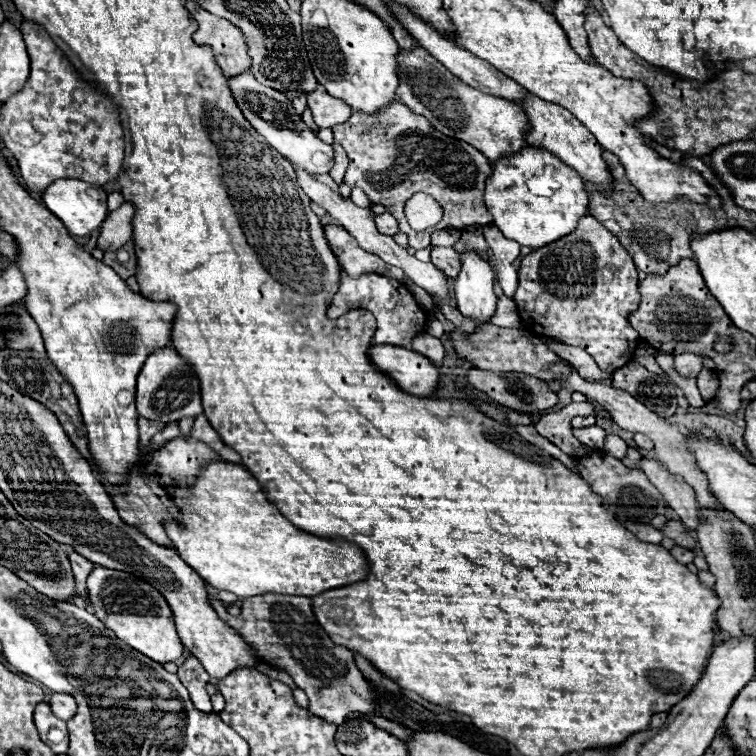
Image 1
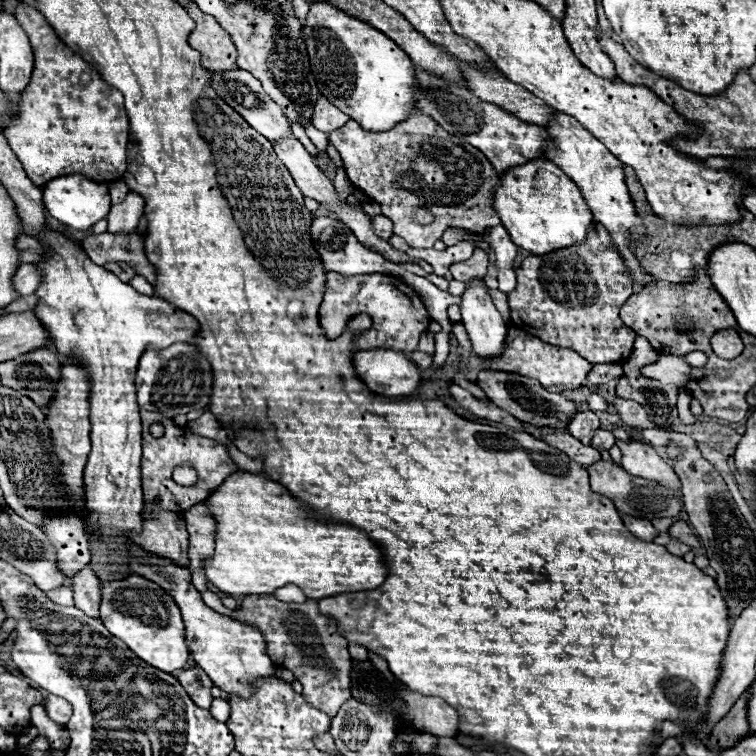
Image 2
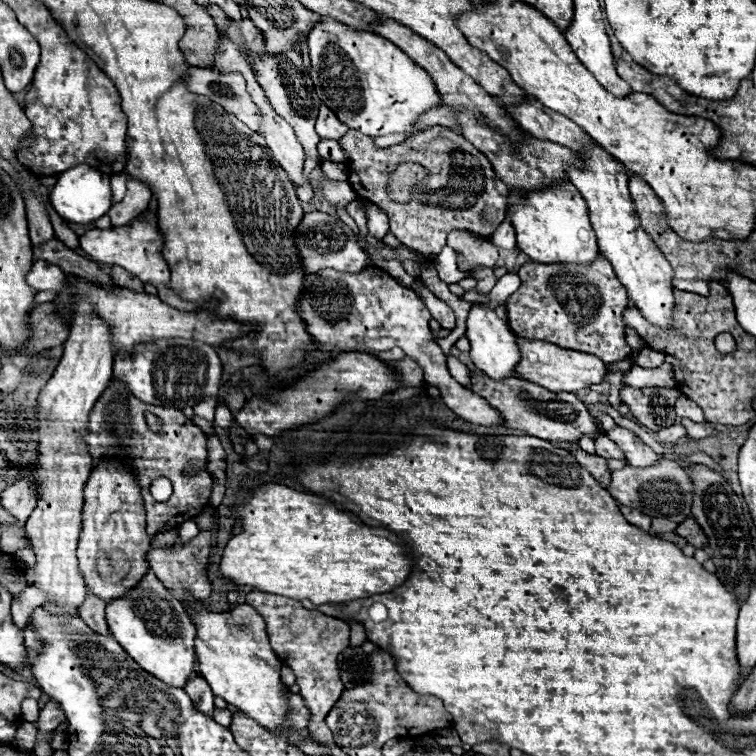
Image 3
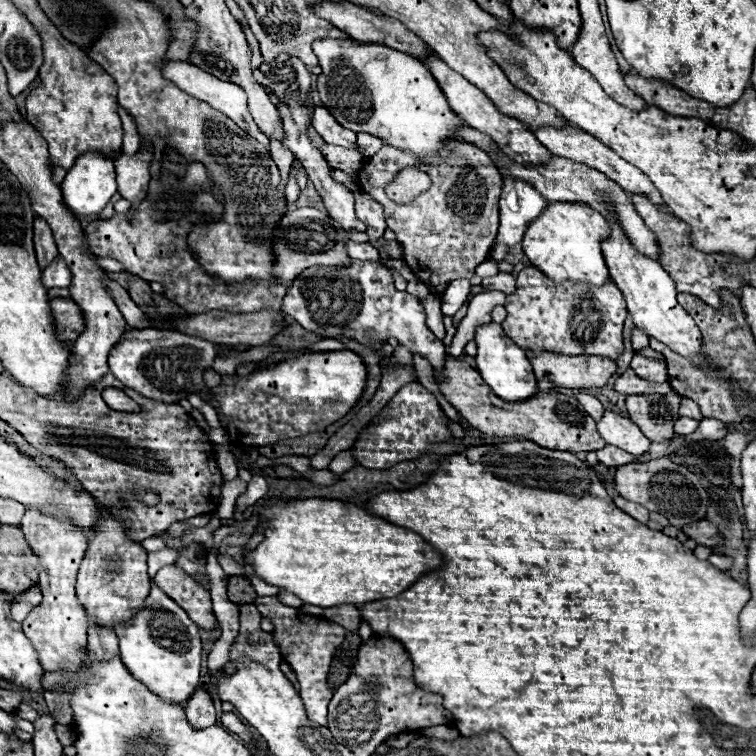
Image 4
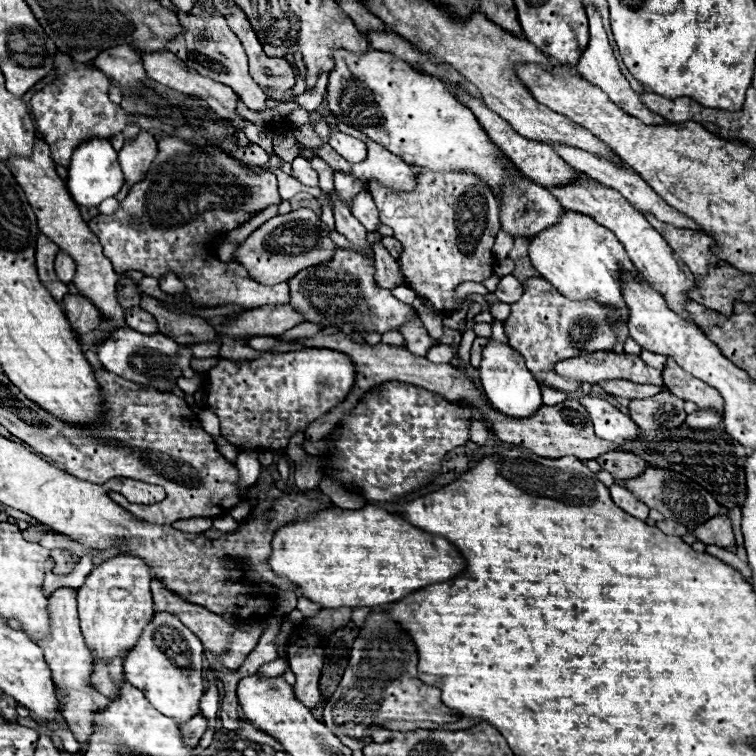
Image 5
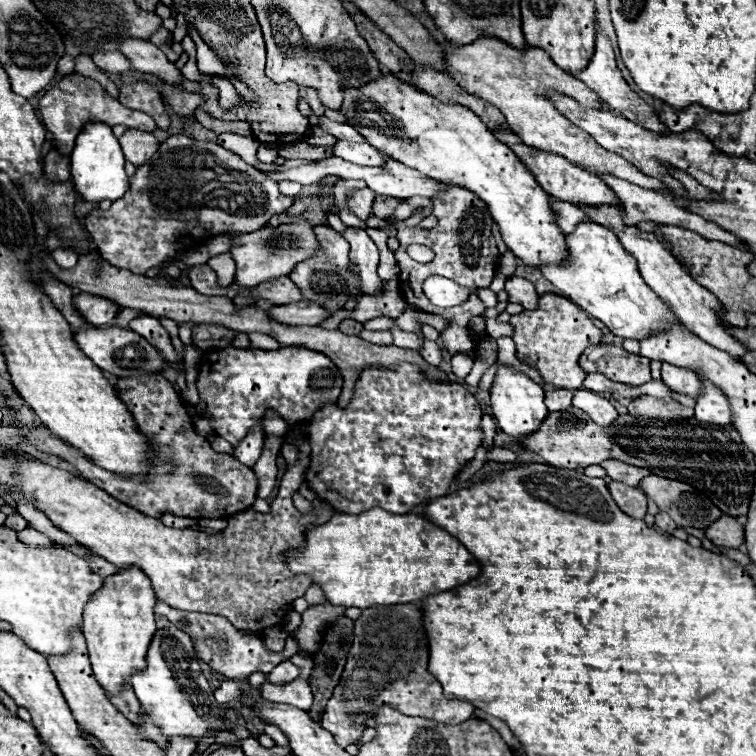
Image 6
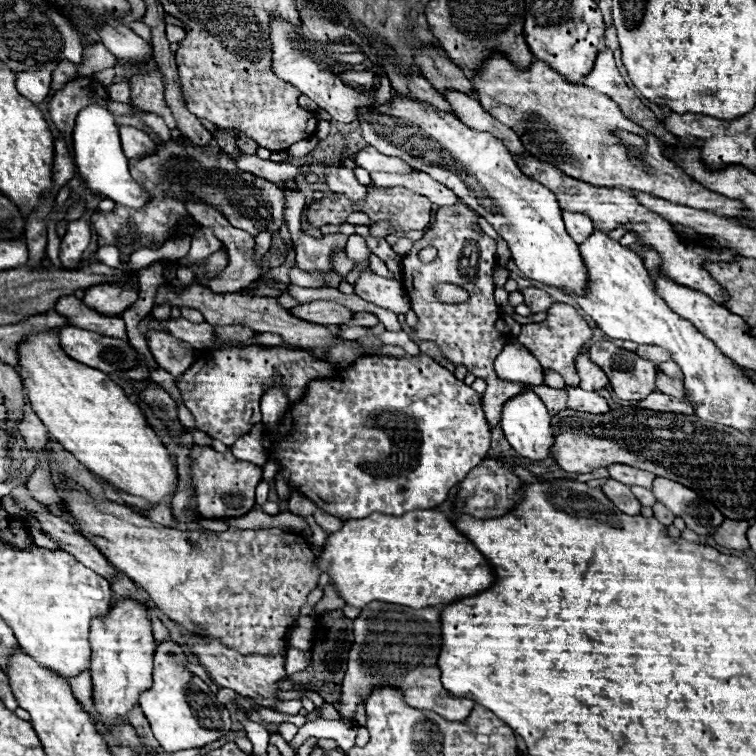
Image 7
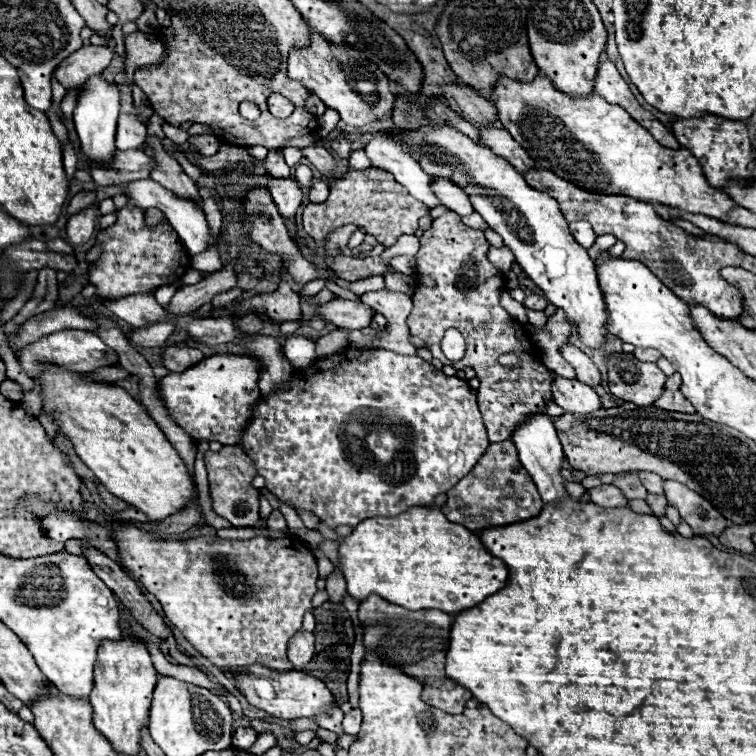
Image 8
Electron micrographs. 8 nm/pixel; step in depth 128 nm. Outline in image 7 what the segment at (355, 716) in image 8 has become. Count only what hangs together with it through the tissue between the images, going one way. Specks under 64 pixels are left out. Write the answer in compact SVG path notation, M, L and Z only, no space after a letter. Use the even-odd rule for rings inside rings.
M316 720L316 722L306 722L294 740L290 742L292 748L300 748L306 738L332 738L340 744L342 750L350 750L354 746L354 738L358 732L358 724L354 722L340 722L340 720Z

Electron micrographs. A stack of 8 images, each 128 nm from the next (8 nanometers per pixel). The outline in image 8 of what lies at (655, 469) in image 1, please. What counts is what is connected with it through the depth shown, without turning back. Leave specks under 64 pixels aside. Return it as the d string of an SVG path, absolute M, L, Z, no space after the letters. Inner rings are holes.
M554 374L552 394L554 394L554 402L570 414L590 414L602 408L600 396L594 392L594 388L578 382L576 378L562 378Z

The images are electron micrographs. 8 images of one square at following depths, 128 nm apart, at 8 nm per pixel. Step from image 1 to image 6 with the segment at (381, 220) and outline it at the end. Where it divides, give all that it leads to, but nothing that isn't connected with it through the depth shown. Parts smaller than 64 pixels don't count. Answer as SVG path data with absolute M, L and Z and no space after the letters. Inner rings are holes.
M370 188L352 190L352 192L346 194L346 204L348 204L348 208L350 208L360 220L366 220L366 218L372 214L374 198L376 198L376 194L374 194ZM386 282L384 292L376 294L376 296L360 298L352 312L350 310L338 310L338 314L328 318L320 326L324 326L324 328L338 328L340 322L346 320L346 318L352 318L352 320L358 320L358 322L366 322L366 320L376 318L376 316L398 318L404 310L406 310L406 302L404 302L404 298L400 294L398 282Z

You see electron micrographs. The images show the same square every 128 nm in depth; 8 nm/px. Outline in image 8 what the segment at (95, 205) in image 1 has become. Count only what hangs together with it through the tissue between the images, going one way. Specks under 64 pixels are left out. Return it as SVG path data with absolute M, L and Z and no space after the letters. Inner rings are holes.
M102 74L88 78L82 84L82 94L78 94L78 106L74 108L74 126L80 138L82 152L86 158L94 162L108 162L114 152L114 136L116 136L116 120L120 114L120 90L118 84L108 82ZM138 180L138 182L130 182L126 188L126 196L130 198L130 204L136 204L144 210L148 208L158 208L164 212L164 216L168 218L168 222L172 224L172 228L178 232L180 240L184 242L184 246L188 248L190 254L200 254L204 250L208 250L212 244L218 244L220 238L212 238L210 234L210 226L206 222L206 216L202 212L200 206L194 206L194 202L186 200L186 198L178 198L178 194L174 194L172 190L166 190L164 186L160 186L154 180Z

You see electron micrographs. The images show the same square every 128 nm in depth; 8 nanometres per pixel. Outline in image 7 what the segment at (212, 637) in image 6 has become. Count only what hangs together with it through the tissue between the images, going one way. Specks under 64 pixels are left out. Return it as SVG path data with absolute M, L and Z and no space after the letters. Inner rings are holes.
M186 636L190 650L194 650L194 654L200 658L202 666L212 674L214 682L222 688L232 688L236 694L244 696L244 698L252 698L258 706L262 708L270 708L274 710L276 704L282 700L278 698L278 682L280 680L288 680L290 676L284 670L284 656L260 656L260 654L252 654L252 656L242 656L226 646L222 646L216 640L204 640L200 636Z

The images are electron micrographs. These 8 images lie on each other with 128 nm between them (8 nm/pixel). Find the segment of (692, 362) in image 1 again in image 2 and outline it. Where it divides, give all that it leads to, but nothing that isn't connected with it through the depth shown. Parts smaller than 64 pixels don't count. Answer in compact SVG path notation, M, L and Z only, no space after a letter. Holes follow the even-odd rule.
M666 354L666 356L660 356L658 362L644 366L640 370L640 374L644 378L654 378L654 380L660 380L660 382L666 382L666 384L684 386L690 378L690 370L692 370L692 366L688 366L682 356Z

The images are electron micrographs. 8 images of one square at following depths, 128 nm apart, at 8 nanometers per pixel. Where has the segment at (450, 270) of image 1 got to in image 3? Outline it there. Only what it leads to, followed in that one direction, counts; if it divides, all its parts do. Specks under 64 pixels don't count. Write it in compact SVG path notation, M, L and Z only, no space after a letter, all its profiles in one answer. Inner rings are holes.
M474 268L474 270L470 270L468 274L470 274L472 278L476 278L476 290L478 290L480 294L488 294L488 292L494 288L494 284L498 282L498 278L494 276L494 272L488 270L488 268Z

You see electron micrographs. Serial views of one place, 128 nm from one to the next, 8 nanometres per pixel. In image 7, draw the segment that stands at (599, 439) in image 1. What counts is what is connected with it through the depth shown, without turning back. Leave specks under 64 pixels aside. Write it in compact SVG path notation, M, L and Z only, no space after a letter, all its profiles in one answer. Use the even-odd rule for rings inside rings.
M610 466L608 468L610 472L610 478L618 480L618 482L624 482L628 486L642 486L642 488L648 488L652 490L652 484L654 484L654 474L646 472L646 470L636 470L636 468L630 468L630 466Z

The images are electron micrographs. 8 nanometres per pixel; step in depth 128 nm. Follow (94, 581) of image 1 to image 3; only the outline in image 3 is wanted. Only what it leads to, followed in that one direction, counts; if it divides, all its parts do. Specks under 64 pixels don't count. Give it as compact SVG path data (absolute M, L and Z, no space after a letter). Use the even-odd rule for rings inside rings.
M148 570L144 580L124 598L118 598L106 606L106 620L116 642L130 654L130 658L134 658L134 662L138 662L138 666L142 666L142 670L154 674L154 678L166 682L168 686L186 686L196 662L196 628L182 602L176 600L170 590L162 586L162 582L158 582L152 570Z

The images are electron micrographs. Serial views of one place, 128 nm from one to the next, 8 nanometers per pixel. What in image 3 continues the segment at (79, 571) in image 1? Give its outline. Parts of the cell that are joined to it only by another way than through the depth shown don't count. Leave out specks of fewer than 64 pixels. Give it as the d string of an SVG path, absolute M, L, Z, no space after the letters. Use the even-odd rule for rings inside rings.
M86 596L84 604L78 610L78 616L96 632L96 634L110 634L108 626L106 626L106 616L104 616L104 608L106 604L96 598L96 596Z

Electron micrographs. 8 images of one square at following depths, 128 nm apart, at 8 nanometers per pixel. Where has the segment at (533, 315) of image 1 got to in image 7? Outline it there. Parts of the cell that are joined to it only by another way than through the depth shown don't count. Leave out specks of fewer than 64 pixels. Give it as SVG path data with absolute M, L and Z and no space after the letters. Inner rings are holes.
M556 302L548 308L546 314L548 314L548 318L544 322L524 324L520 334L518 334L518 342L524 344L530 350L530 354L534 354L538 358L542 368L560 372L562 378L566 380L566 384L578 384L578 374L576 374L574 360L580 354L580 348L584 346L584 342L590 340L592 330L582 320L582 316L578 316L578 312L568 304Z

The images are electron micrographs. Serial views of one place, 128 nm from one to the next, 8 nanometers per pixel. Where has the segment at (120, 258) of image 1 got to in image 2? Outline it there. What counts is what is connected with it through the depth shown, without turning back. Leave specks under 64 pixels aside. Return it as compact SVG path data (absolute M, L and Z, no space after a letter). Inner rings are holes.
M112 262L112 264L106 264L104 266L106 270L110 270L110 272L114 272L122 282L130 282L132 278L134 278L134 270L128 266L128 264L120 264L120 262Z

